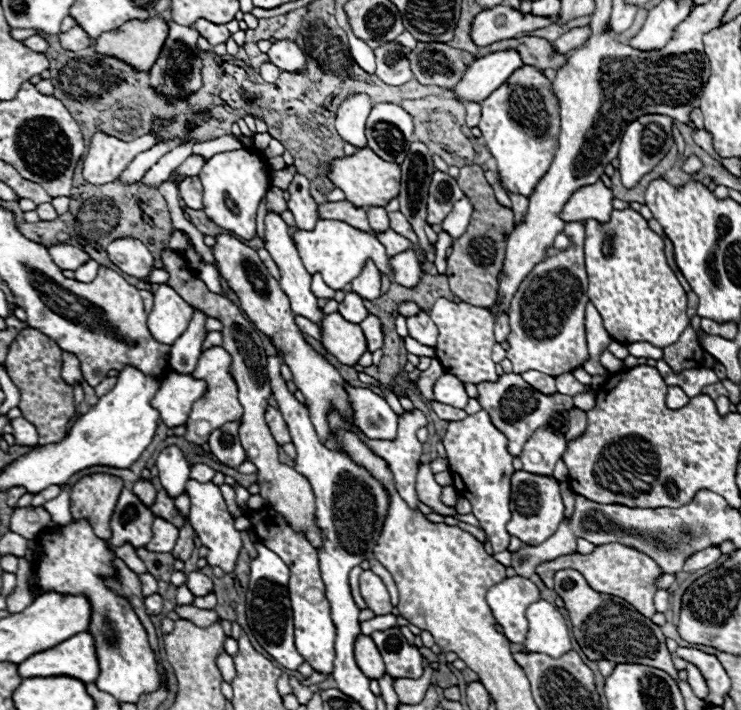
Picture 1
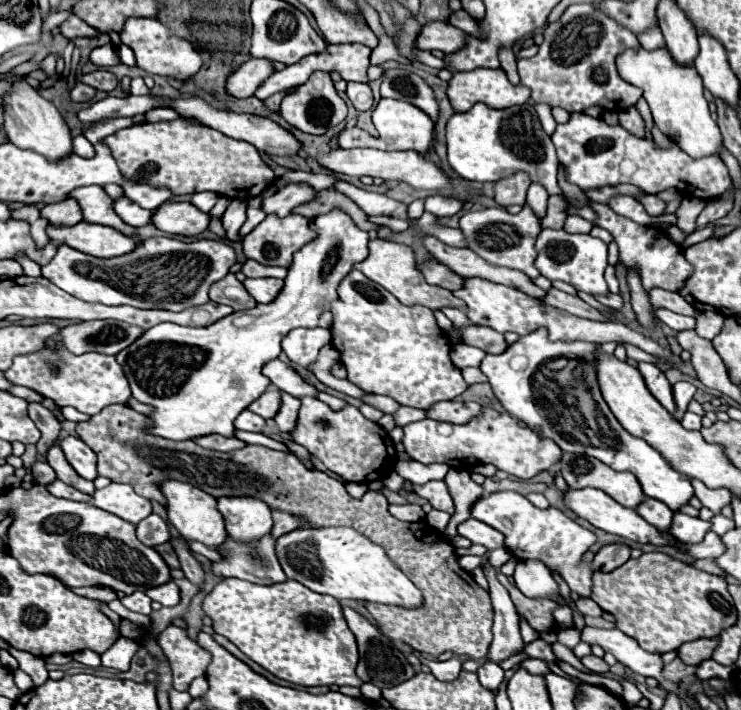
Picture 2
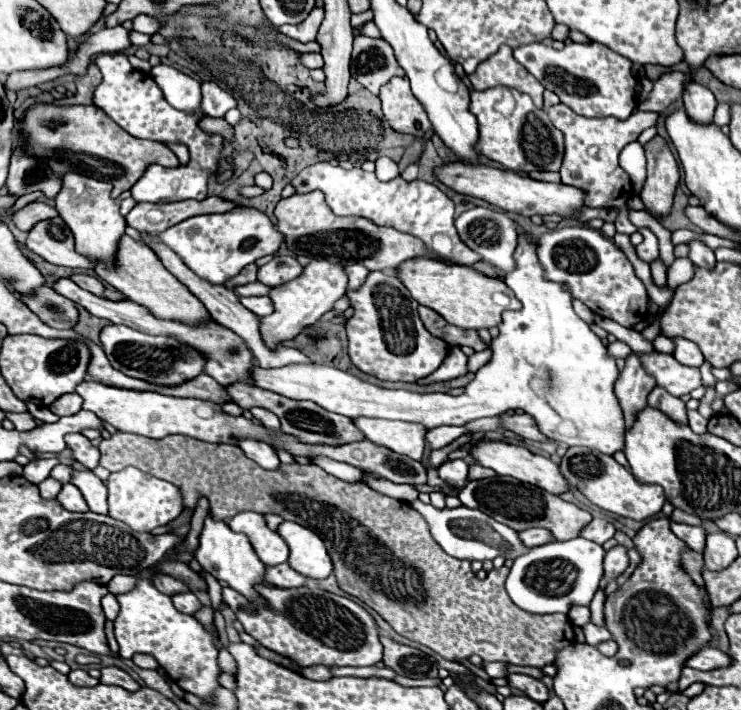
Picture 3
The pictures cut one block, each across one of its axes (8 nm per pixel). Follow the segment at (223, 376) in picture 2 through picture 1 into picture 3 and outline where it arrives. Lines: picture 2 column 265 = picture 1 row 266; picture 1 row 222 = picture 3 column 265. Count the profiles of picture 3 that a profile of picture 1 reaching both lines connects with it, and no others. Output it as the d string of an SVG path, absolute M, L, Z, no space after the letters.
M312 258L310 264L304 268L304 272L286 284L280 284L270 290L270 300L274 304L274 312L270 316L260 318L260 334L264 344L272 350L284 344L286 340L292 340L302 332L304 328L312 326L320 316L332 310L332 304L346 294L348 276L340 264L332 264L324 258Z

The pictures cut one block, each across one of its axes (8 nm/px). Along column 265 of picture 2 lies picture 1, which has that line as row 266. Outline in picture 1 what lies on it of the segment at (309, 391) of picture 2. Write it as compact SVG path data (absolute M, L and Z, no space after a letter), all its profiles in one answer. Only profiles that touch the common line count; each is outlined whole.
M368 262L364 266L362 274L350 282L350 286L352 286L352 292L360 294L360 298L364 298L364 300L378 298L380 296L380 272L378 272L378 268L372 262Z

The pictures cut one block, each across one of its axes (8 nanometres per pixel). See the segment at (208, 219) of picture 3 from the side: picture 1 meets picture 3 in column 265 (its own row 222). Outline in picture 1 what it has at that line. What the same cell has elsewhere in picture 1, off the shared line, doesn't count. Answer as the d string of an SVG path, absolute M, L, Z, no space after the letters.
M232 150L212 156L200 170L204 186L204 212L220 228L250 242L256 238L256 210L270 188L270 170L264 166L260 152L256 150Z

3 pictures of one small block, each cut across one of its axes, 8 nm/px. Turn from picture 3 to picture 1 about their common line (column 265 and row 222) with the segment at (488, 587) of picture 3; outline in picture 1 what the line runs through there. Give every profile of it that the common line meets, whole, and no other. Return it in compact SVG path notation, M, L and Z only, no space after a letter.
M464 166L460 168L460 176L456 178L458 186L464 190L468 198L472 198L472 218L468 230L452 242L452 252L448 254L446 278L450 290L464 302L472 302L476 306L492 306L496 300L496 276L502 268L506 254L506 236L514 228L514 212L496 202L492 186L484 178L484 170L480 166Z

